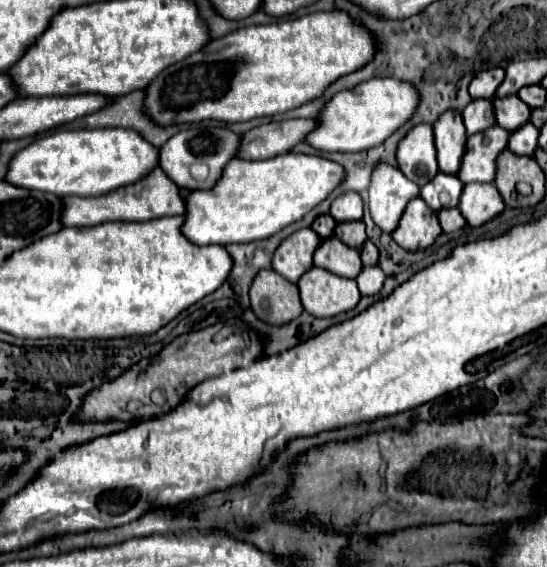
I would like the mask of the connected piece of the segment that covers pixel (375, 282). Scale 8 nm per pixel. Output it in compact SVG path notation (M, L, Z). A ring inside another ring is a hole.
M363 265L361 273L357 275L357 285L361 295L375 295L381 291L383 281L385 281L385 273L381 271L379 265Z

